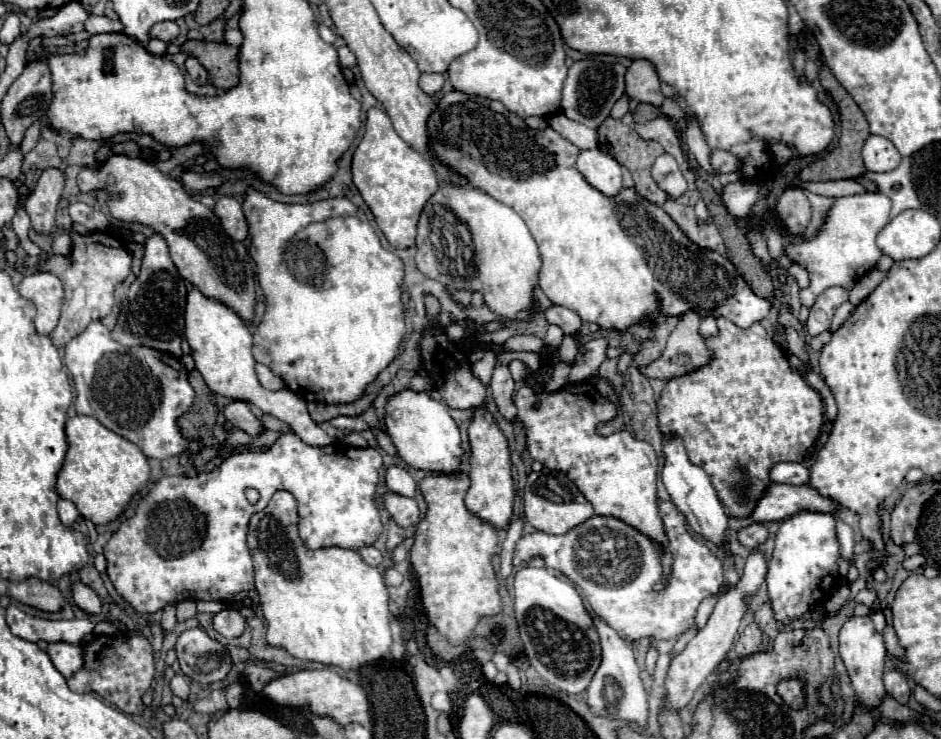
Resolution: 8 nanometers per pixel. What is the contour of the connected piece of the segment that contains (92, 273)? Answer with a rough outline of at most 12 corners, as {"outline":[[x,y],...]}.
{"outline":[[71,237],[69,255],[37,261],[61,279],[65,297],[49,333],[61,349],[113,307],[131,273],[119,237]]}

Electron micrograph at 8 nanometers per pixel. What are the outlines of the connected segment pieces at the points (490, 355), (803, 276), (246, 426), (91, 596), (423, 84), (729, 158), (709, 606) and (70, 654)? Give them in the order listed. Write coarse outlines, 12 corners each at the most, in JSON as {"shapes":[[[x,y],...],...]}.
{"shapes":[[[485,351],[485,357],[473,363],[473,373],[489,385],[495,369],[495,353]],[[795,263],[787,269],[797,279],[799,287],[809,285],[809,275]],[[231,401],[223,415],[235,427],[261,433],[261,421],[247,401]],[[73,583],[73,601],[87,615],[97,617],[103,603],[91,587]],[[421,73],[419,87],[435,95],[445,77],[439,73]],[[711,151],[711,165],[717,173],[733,173],[739,159],[727,151]],[[719,595],[701,601],[695,619],[697,629],[705,627]],[[49,643],[47,655],[67,679],[83,655],[79,645]]]}

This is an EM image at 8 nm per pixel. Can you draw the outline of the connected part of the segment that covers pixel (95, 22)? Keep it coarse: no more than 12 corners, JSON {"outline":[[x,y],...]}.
{"outline":[[89,15],[85,31],[97,33],[119,33],[123,25],[109,17]]}

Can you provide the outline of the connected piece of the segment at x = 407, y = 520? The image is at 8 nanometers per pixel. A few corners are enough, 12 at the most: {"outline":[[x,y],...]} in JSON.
{"outline":[[397,493],[383,497],[383,507],[401,527],[419,523],[415,499]]}

